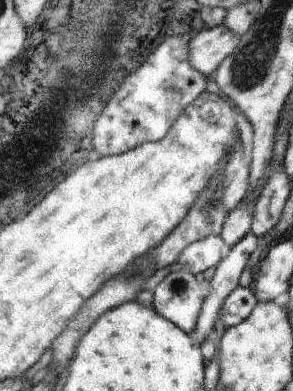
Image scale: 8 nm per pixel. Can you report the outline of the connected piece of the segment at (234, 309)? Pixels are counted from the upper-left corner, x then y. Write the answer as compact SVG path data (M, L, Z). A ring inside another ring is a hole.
M238 284L225 298L220 310L220 316L226 328L242 323L252 313L258 301L251 286L241 287Z

